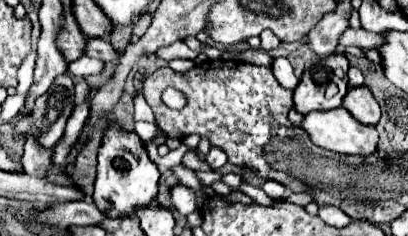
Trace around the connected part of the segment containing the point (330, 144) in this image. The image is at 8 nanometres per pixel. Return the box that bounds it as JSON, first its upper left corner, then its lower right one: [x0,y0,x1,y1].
[301,107,379,155]

